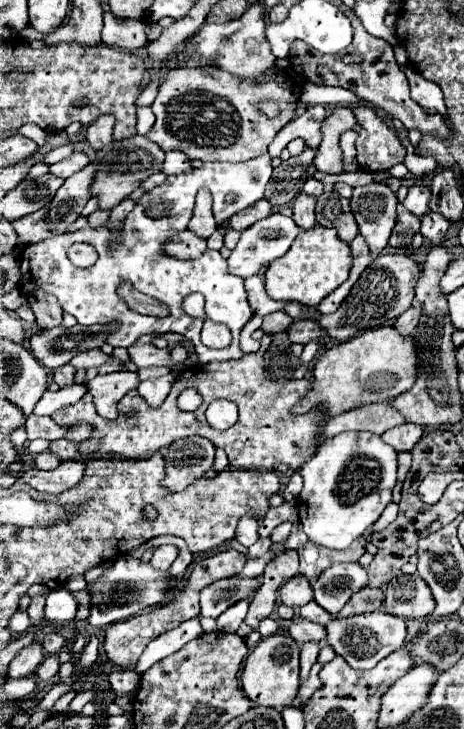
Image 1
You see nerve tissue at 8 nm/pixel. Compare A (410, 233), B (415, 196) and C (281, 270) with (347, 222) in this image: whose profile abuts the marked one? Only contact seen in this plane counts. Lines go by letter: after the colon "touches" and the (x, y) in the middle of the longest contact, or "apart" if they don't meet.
A: apart
B: apart
C: touches (336, 232)

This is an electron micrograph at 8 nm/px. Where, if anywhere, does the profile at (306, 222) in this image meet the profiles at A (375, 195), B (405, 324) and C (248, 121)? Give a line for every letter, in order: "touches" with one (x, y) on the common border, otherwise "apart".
A: apart
B: apart
C: apart

